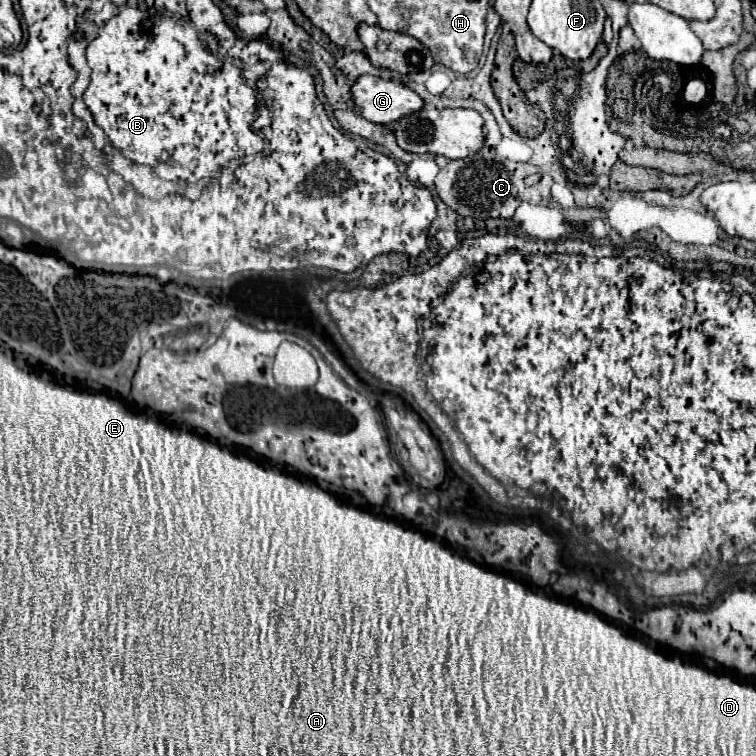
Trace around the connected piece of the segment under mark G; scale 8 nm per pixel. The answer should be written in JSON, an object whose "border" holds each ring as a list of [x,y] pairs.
{"border":[[[360,75],[350,87],[350,95],[360,115],[380,125],[394,123],[402,115],[416,113],[424,107],[424,101],[412,89],[374,75]]]}

